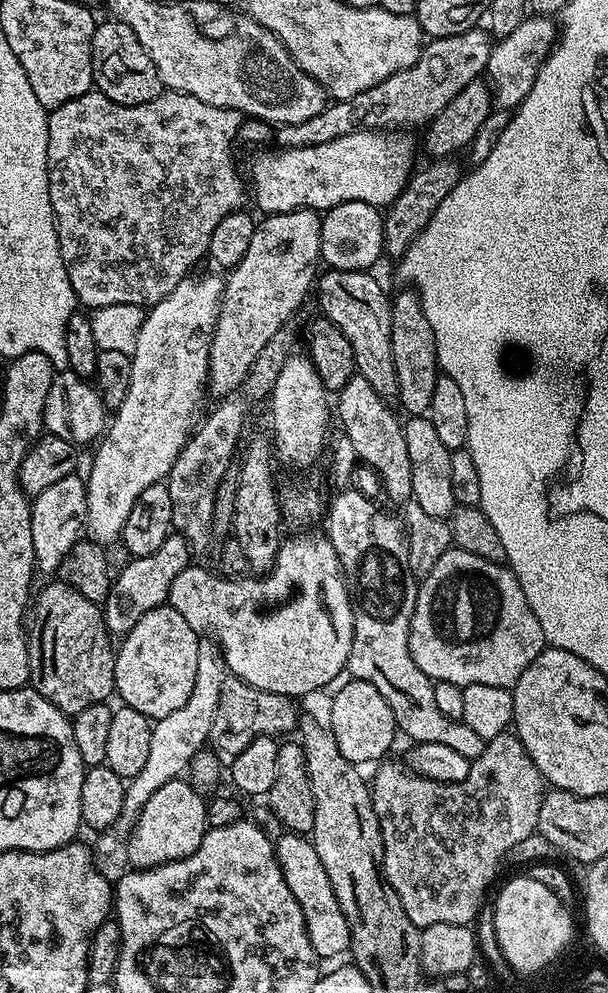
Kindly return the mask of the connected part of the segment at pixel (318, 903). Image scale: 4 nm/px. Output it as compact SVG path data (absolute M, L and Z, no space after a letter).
M281 833L275 839L276 857L290 892L302 907L303 920L307 926L307 936L319 959L332 958L351 947L349 942L349 924L342 914L338 900L334 897L333 887L326 870L318 862L318 854L311 841L299 833Z

